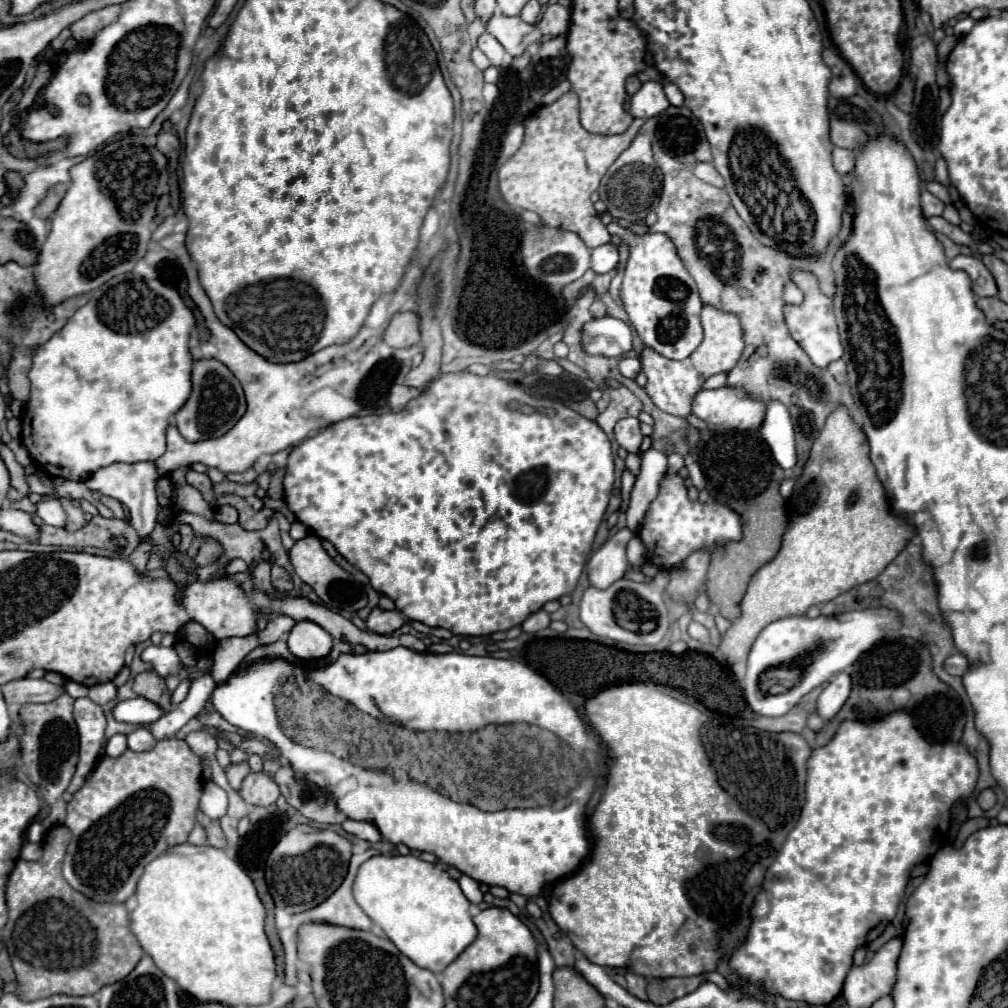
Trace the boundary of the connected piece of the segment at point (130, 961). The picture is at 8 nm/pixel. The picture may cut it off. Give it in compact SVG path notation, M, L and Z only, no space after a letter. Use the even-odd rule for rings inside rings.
M64 825L52 827L44 839L44 857L36 863L18 859L6 885L8 923L2 937L18 979L16 995L24 1001L58 993L94 995L104 985L122 981L144 953L128 927L124 905L94 903L70 889L62 877L62 861L72 835L64 831Z

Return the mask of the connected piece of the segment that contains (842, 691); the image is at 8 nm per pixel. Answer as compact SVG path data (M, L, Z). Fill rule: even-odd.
M838 673L820 693L818 703L816 703L816 713L822 719L830 721L842 709L848 695L850 695L850 677L848 673Z

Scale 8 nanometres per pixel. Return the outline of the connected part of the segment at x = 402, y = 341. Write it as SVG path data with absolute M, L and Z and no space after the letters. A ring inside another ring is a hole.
M396 313L384 333L384 341L390 347L414 347L420 341L418 315L416 313Z

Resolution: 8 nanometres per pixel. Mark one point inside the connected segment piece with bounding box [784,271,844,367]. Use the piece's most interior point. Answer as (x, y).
(812, 324)

